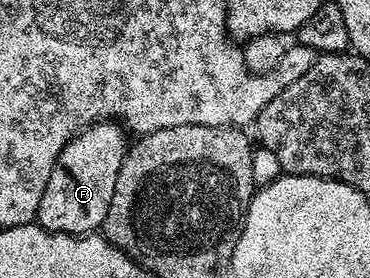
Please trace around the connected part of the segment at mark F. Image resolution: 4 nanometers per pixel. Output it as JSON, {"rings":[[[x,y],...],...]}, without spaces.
{"rings":[[[102,120],[71,139],[51,172],[51,180],[47,180],[47,188],[43,188],[36,225],[51,234],[80,236],[100,231],[105,224],[107,208],[111,208],[115,180],[127,153],[125,138],[126,131],[116,121]]]}

